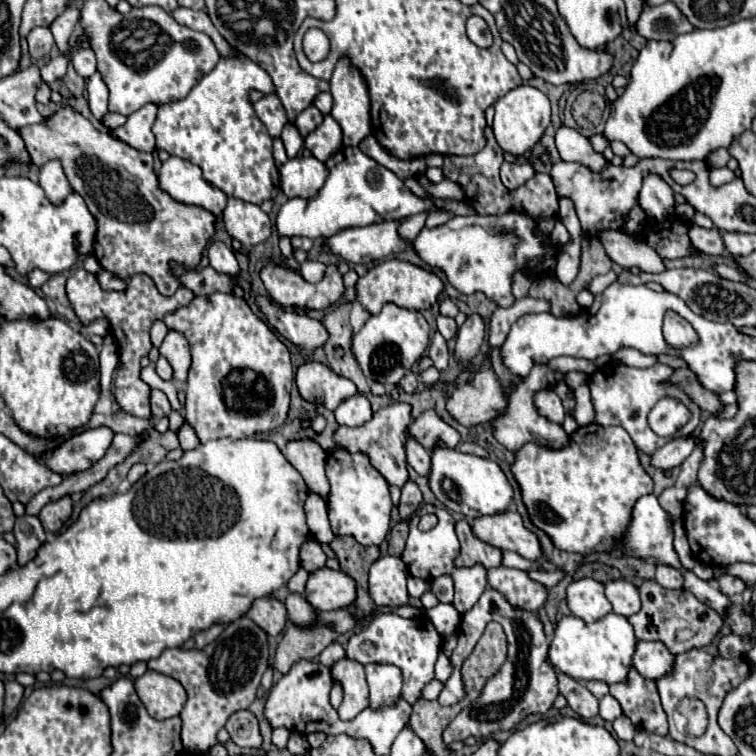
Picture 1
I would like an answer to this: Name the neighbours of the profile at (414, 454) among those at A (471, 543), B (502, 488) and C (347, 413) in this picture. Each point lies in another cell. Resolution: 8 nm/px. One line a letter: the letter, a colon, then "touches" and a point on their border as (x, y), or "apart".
A: apart
B: touches (429, 463)
C: apart

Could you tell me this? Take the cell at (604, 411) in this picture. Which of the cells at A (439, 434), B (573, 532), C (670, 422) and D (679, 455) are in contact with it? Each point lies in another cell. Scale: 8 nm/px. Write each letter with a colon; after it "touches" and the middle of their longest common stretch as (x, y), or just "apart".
A: apart
B: touches (620, 427)
C: touches (680, 428)
D: touches (663, 445)

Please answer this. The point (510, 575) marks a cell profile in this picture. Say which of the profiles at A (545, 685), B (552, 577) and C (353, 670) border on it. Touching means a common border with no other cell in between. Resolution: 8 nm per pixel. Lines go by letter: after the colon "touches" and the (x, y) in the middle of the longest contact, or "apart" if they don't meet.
A: touches (509, 601)
B: touches (536, 580)
C: apart

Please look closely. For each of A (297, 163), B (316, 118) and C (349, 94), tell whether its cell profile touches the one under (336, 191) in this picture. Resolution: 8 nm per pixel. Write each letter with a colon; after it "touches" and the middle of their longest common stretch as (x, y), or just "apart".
A: touches (319, 189)
B: apart
C: touches (350, 146)

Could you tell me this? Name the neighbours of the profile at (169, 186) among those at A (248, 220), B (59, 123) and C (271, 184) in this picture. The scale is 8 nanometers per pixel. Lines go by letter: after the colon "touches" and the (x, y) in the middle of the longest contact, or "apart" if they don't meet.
A: touches (225, 205)
B: touches (182, 201)
C: touches (201, 173)

